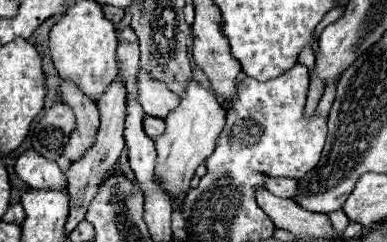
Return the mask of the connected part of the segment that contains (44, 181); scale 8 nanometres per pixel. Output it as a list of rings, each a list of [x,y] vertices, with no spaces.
[[[34,149],[22,153],[16,161],[16,175],[32,189],[66,189],[66,177],[56,161],[48,161]]]

